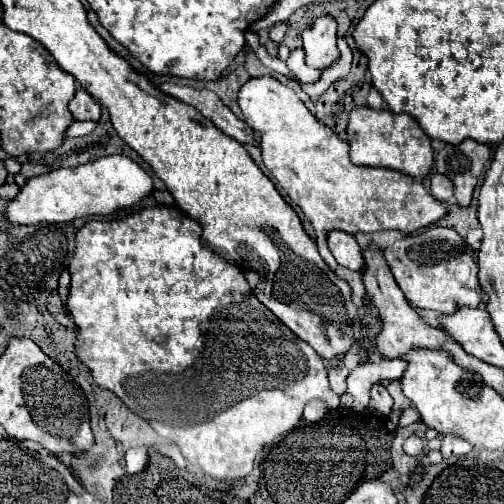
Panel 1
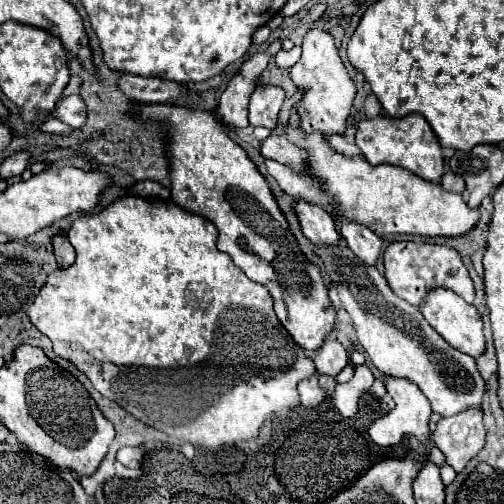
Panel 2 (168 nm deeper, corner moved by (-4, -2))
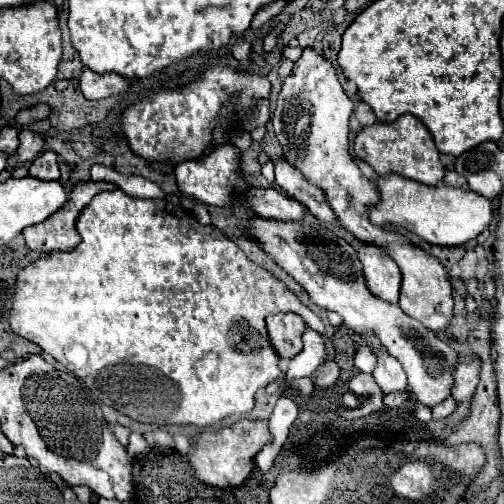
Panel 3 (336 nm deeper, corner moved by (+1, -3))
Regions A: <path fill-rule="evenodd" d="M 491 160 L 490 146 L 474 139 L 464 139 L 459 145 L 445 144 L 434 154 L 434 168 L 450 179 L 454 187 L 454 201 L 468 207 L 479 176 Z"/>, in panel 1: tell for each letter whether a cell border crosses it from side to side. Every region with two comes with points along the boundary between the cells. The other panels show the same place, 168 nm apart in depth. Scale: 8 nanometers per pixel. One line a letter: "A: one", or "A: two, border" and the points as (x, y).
A: one

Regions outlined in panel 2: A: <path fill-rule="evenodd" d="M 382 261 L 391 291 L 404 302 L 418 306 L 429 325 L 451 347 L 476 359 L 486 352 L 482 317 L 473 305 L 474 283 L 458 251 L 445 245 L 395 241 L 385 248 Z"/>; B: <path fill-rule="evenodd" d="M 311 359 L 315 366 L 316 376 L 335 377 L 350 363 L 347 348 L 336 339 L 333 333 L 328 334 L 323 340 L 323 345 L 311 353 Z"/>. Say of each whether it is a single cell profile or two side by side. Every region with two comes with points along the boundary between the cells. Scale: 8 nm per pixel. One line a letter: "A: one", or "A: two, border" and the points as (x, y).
A: two, border (472, 304), (445, 286), (434, 286), (422, 298), (419, 306)
B: one

